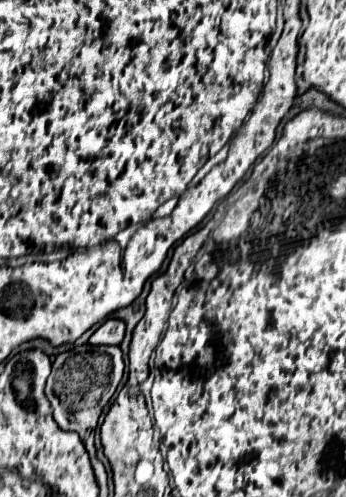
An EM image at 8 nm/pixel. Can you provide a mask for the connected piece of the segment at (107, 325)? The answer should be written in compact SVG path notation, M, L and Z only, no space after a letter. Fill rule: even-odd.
M108 318L106 322L102 322L102 326L96 330L96 334L90 336L90 344L98 346L98 344L120 344L126 332L126 324L124 320L118 318Z

